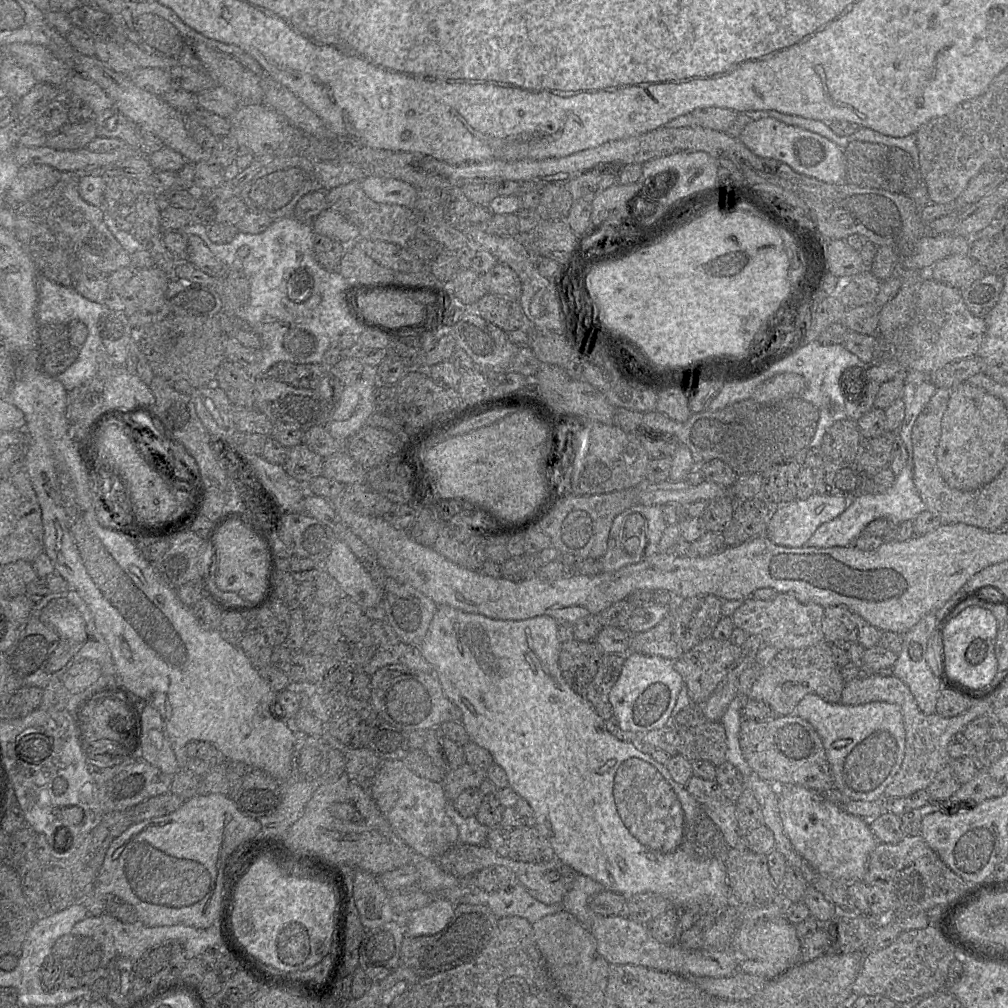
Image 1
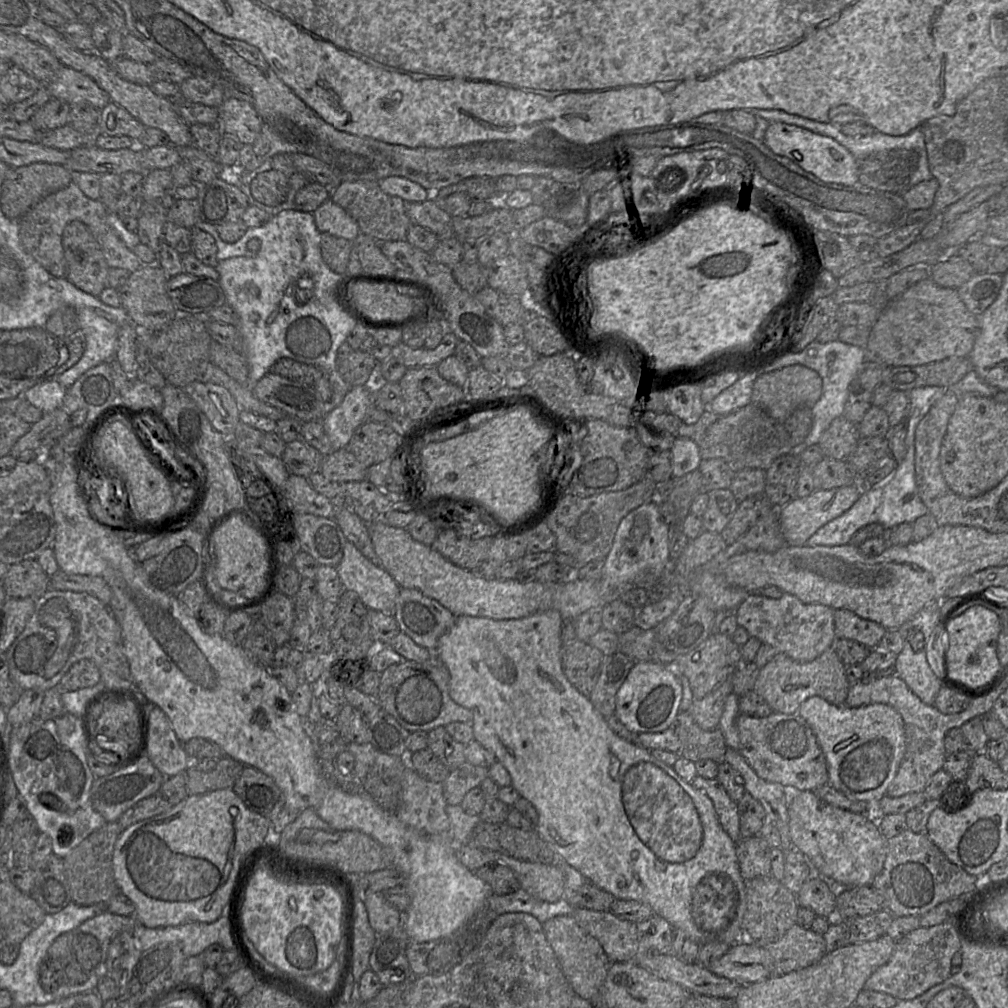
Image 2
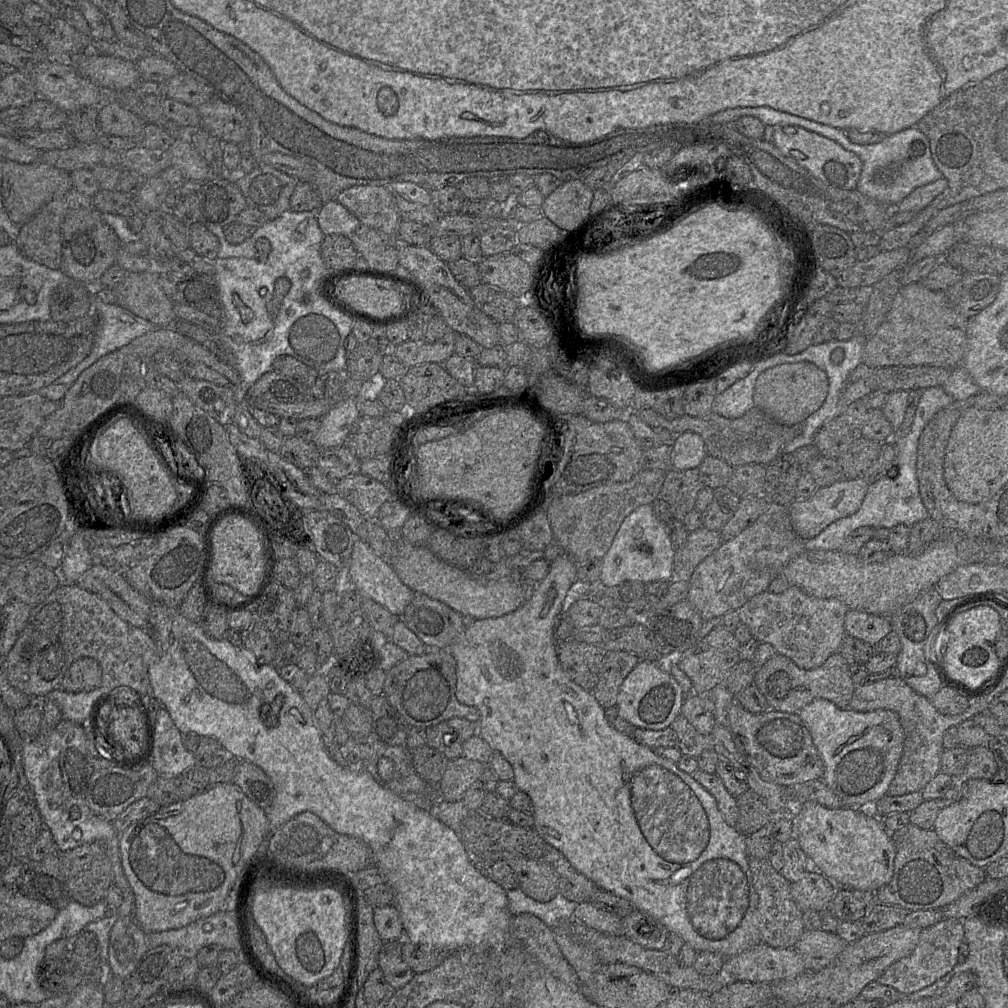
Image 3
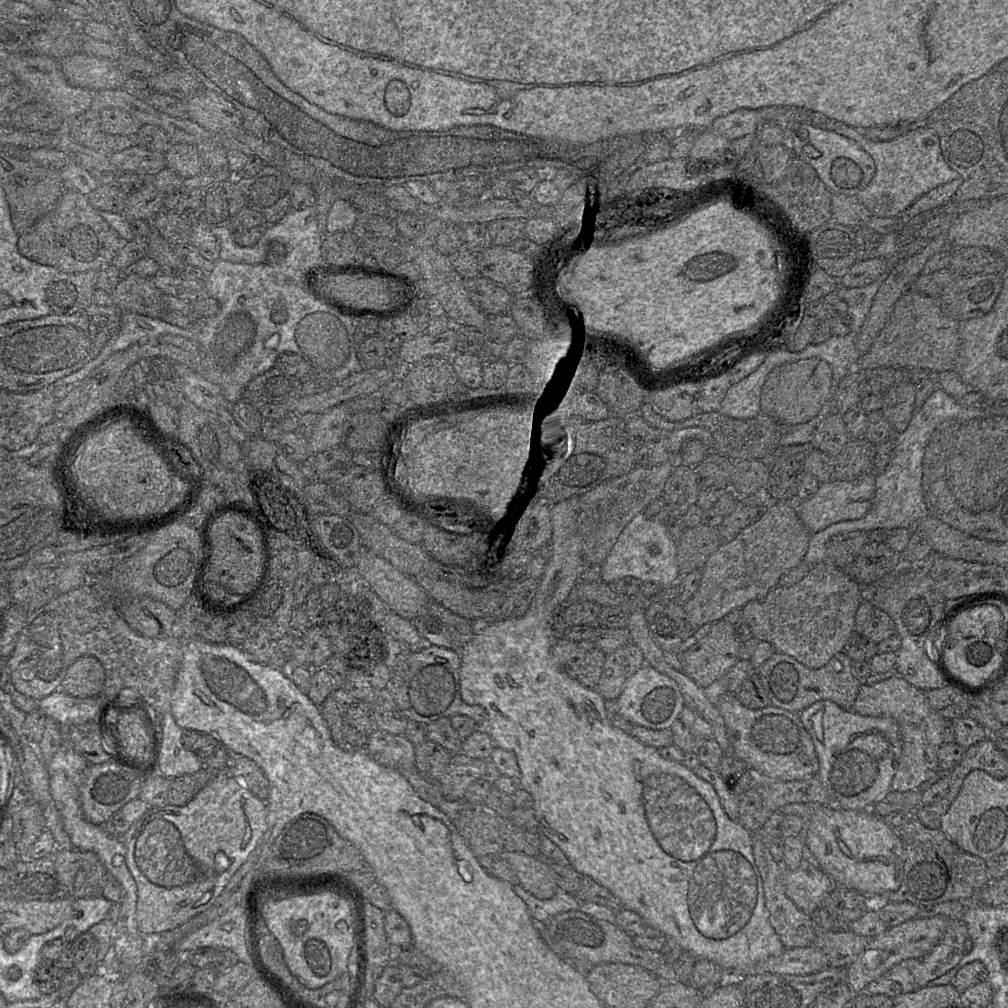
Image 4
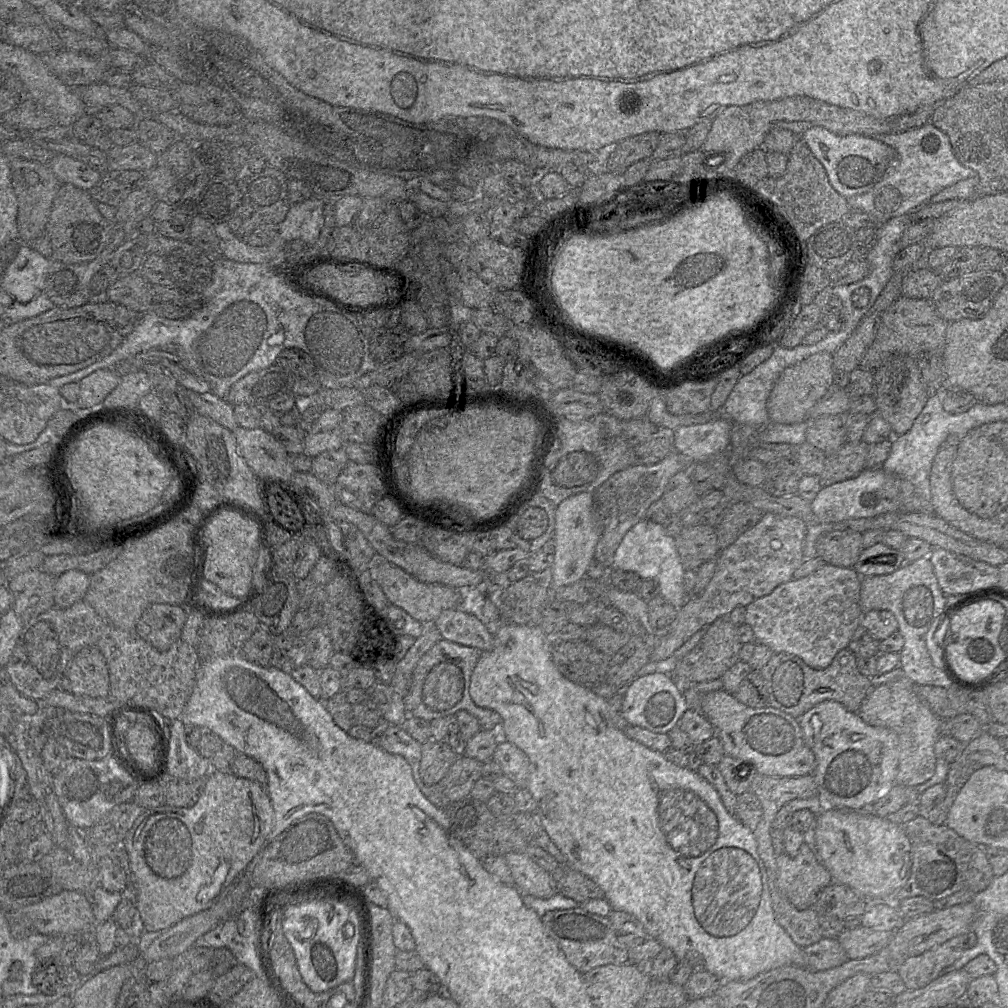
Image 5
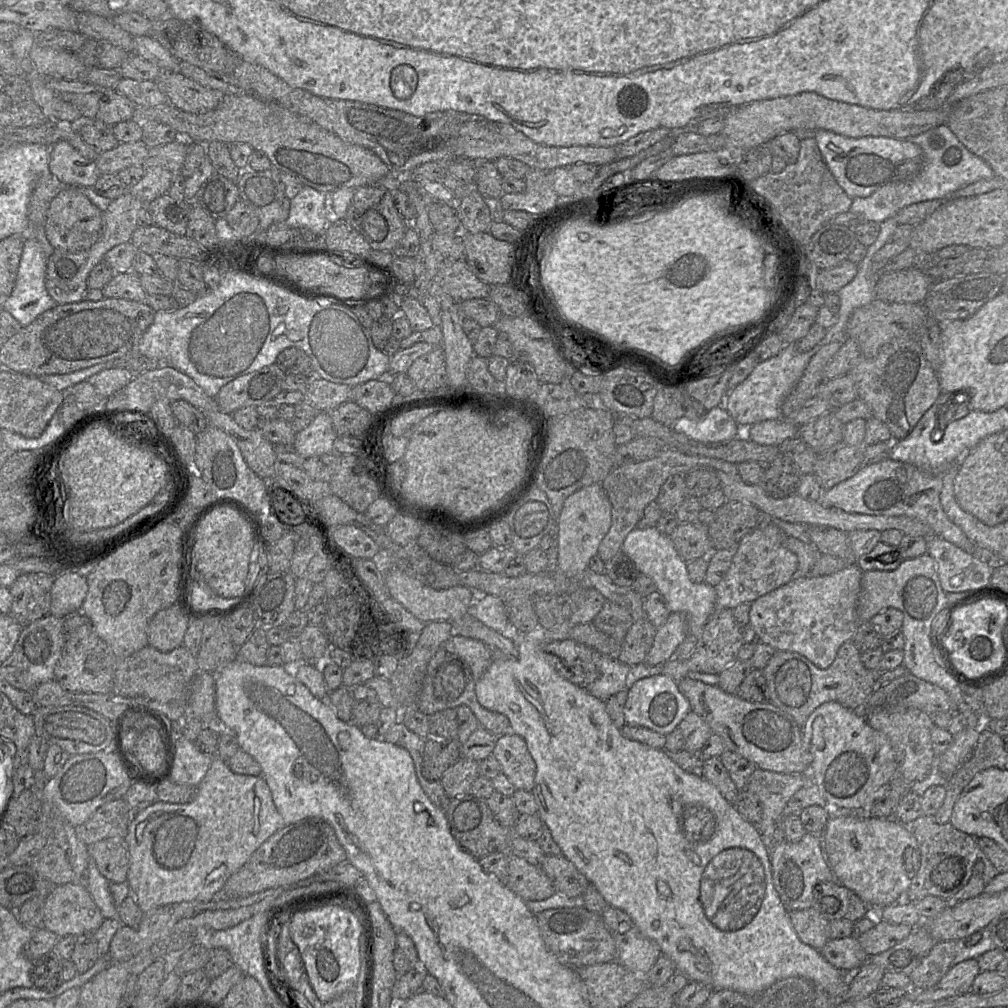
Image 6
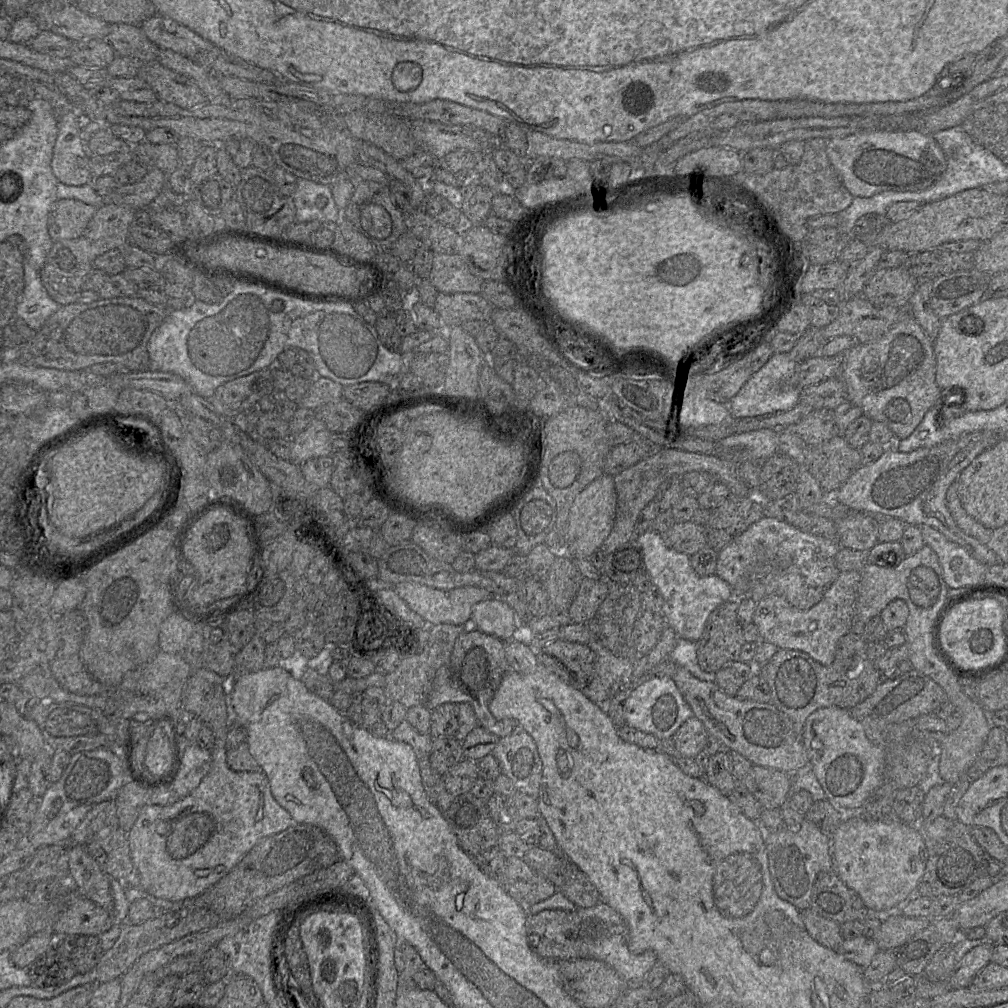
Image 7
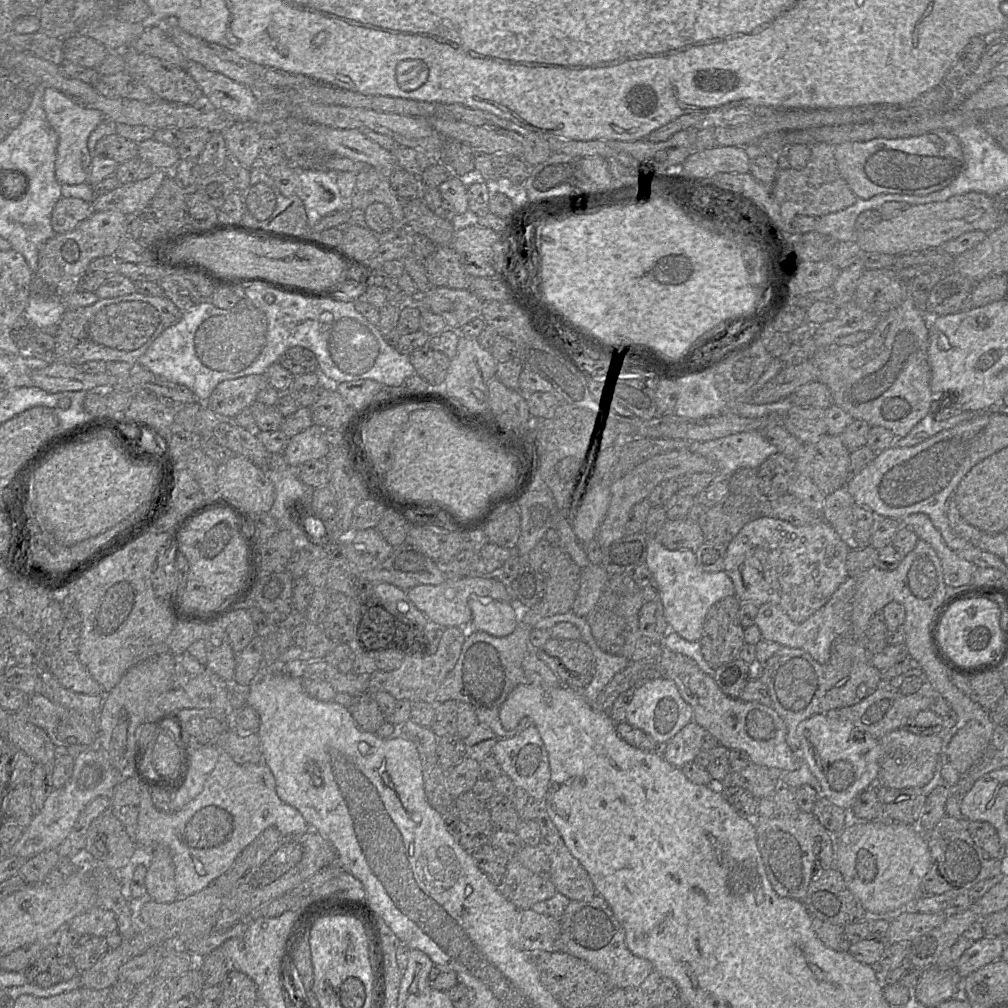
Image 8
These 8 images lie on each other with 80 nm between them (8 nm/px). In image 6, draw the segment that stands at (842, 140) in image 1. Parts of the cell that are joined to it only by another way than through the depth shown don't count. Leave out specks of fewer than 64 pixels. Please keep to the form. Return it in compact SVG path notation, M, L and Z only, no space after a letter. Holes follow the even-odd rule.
M946 124L907 139L921 147L922 168L911 180L885 185L866 198L853 198L850 212L863 221L881 224L906 206L943 199L963 186L995 176L992 168L982 158L970 152Z

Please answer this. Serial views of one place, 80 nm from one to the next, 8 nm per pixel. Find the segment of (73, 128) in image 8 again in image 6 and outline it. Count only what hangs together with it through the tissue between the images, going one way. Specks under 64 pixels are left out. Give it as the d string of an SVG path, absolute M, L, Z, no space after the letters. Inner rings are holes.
M65 140L51 146L49 169L66 187L93 187L100 177L95 161L82 156Z

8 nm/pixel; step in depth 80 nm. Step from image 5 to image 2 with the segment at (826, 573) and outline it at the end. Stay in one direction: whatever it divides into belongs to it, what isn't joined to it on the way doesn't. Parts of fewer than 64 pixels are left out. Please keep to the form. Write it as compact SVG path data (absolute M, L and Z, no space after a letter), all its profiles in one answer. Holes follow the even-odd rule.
M750 593L734 611L738 626L744 627L750 637L759 639L764 644L769 644L778 652L785 653L798 662L810 662L831 648L836 640L834 625L834 610L822 604L805 604L796 596L783 593L778 599L762 596L759 593Z

